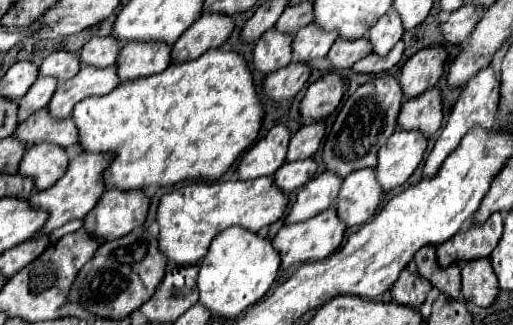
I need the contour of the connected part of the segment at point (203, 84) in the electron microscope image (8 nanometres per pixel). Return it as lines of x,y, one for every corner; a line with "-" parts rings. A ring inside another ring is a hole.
209,49
193,61
171,63
157,75
121,81
107,95
87,97
75,105
71,117
79,129
79,145
85,151
115,153
115,161
105,173
105,183
129,191
147,189
149,185
169,187
197,177
219,179
257,139
265,109
257,97
253,73
245,57
237,51

